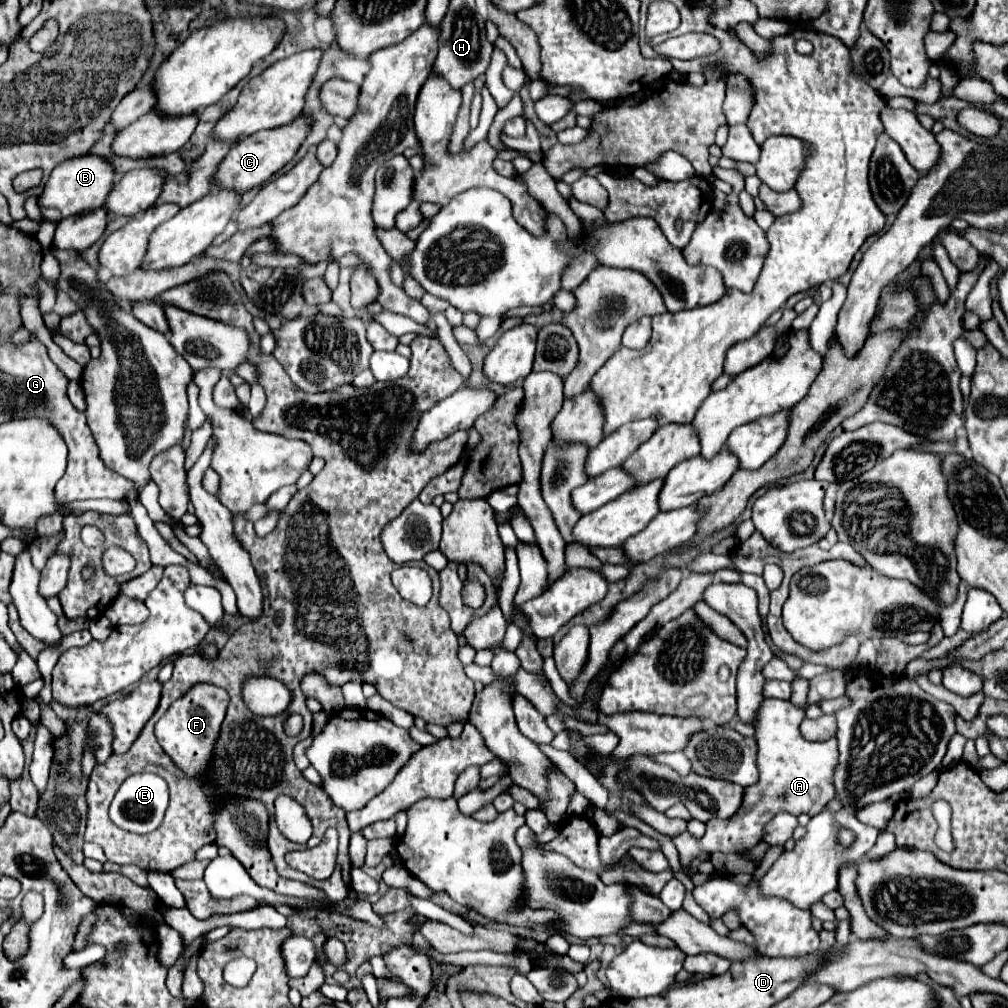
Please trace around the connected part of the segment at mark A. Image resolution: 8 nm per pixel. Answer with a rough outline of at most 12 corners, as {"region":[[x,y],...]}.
{"region":[[765,699],[759,783],[701,841],[673,837],[683,867],[739,853],[775,813],[813,817],[835,797],[837,739],[807,741],[805,710]]}

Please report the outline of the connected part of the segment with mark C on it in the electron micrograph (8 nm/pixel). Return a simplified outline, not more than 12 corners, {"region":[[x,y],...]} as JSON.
{"region":[[313,117],[243,137],[217,185],[243,195],[293,159]]}

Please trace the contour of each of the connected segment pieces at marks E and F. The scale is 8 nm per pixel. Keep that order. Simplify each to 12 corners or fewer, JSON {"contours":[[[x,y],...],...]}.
{"contours":[[[155,773],[129,777],[109,817],[145,835],[167,811],[167,781]],[[195,685],[155,725],[187,775],[207,773],[229,695]]]}

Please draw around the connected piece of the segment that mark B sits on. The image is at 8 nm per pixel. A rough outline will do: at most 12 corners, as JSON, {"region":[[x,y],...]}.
{"region":[[95,153],[53,169],[39,197],[59,221],[105,203],[115,169]]}

